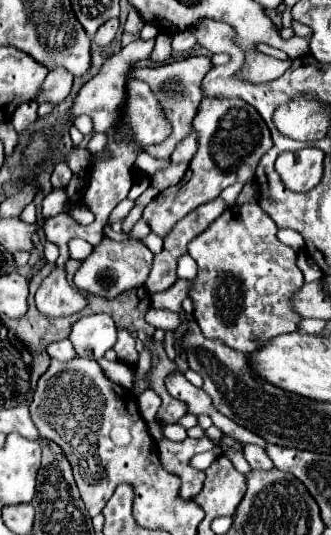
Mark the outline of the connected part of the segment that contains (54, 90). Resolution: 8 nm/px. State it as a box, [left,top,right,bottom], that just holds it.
[36,67,72,103]

